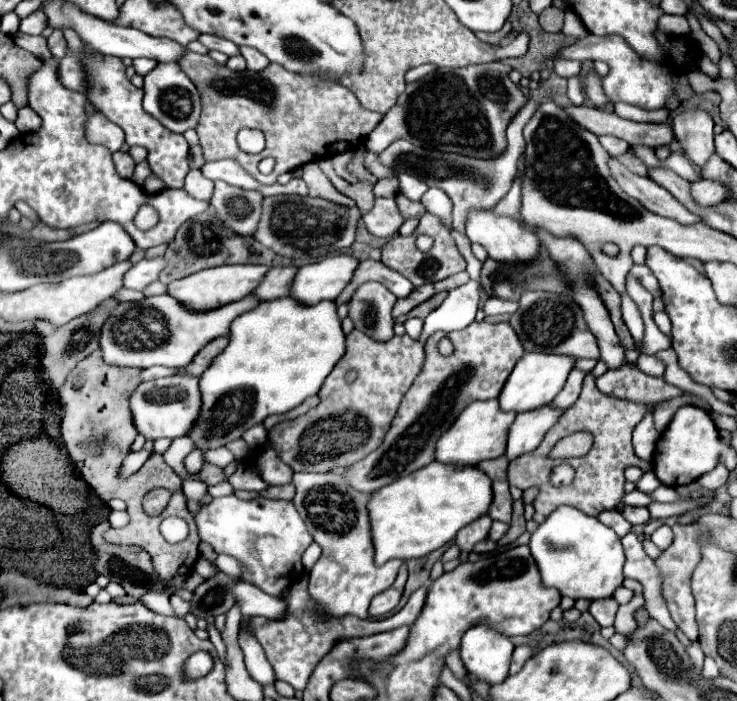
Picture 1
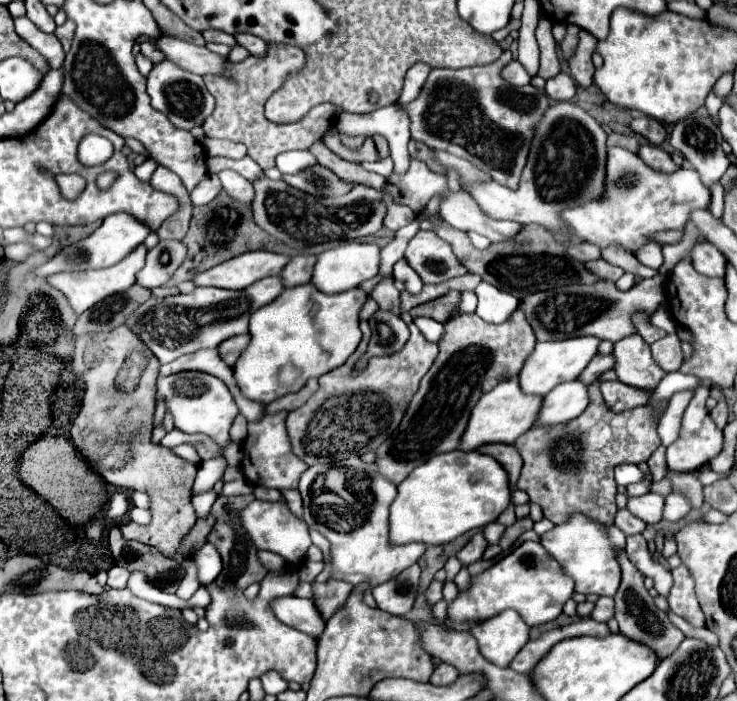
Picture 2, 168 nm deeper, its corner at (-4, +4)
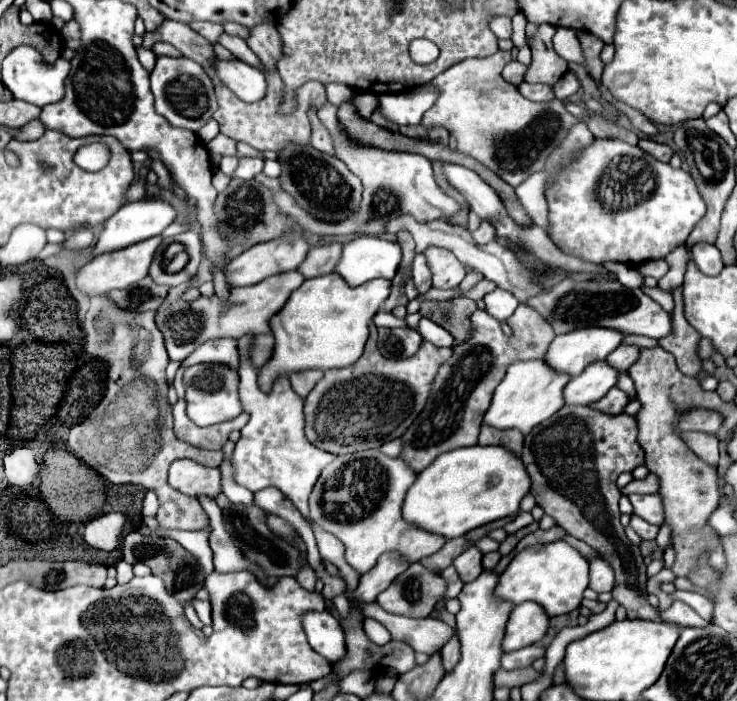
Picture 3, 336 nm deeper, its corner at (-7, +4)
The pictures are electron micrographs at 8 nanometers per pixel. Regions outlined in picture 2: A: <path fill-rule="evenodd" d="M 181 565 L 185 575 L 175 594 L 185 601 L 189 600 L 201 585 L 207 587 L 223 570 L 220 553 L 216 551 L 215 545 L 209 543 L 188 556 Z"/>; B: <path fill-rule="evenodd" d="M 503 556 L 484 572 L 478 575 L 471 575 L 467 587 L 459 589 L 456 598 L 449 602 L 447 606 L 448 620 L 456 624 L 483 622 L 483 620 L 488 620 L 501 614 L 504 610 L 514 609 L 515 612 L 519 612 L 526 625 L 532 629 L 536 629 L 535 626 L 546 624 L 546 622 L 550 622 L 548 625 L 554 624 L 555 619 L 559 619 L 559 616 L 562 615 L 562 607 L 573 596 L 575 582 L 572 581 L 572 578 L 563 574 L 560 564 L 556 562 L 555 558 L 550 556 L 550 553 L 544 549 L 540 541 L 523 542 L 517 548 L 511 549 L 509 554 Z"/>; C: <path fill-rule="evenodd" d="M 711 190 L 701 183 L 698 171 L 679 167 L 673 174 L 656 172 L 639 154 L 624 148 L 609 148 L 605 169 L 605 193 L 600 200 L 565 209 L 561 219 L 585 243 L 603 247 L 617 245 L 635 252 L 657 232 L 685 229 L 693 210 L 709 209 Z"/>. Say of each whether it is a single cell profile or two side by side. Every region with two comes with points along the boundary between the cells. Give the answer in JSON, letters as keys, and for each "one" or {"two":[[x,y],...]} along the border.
{"A":{"two":[[191,555],[196,569],[197,580],[201,584]]},"B":"one","C":"one"}

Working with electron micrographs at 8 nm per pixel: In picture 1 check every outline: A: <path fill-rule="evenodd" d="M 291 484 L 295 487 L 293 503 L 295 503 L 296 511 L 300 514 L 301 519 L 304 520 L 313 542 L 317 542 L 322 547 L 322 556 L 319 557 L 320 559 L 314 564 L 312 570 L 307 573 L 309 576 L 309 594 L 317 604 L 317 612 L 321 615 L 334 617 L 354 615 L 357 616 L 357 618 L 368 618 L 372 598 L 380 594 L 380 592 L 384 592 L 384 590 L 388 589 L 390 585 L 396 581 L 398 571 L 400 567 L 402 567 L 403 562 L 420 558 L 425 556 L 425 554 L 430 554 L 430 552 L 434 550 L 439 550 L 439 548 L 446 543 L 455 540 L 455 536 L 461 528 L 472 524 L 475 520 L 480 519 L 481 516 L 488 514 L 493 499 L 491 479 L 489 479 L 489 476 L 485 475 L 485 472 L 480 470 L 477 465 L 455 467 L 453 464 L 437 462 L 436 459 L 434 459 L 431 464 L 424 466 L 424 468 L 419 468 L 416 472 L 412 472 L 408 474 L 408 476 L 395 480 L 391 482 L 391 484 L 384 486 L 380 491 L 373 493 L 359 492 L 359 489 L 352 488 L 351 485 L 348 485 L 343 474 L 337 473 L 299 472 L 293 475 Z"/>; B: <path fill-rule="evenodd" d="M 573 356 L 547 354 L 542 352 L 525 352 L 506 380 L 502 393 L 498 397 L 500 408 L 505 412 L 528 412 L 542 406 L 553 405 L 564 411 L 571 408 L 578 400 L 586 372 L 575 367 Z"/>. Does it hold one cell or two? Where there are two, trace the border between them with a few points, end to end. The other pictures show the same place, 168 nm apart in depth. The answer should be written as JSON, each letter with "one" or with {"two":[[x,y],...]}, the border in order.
{"A":{"two":[[373,493],[368,503],[368,514],[374,562],[379,565],[393,558],[404,561]]},"B":{"two":[[574,366],[570,370],[561,390],[550,402],[551,404]]}}

